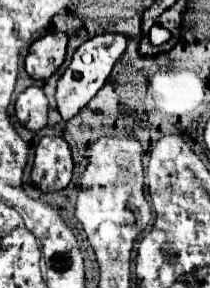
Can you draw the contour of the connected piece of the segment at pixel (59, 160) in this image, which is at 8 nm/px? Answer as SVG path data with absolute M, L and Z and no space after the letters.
M59 135L41 137L31 171L33 183L41 191L63 189L69 185L71 173L73 173L73 157L69 143Z

